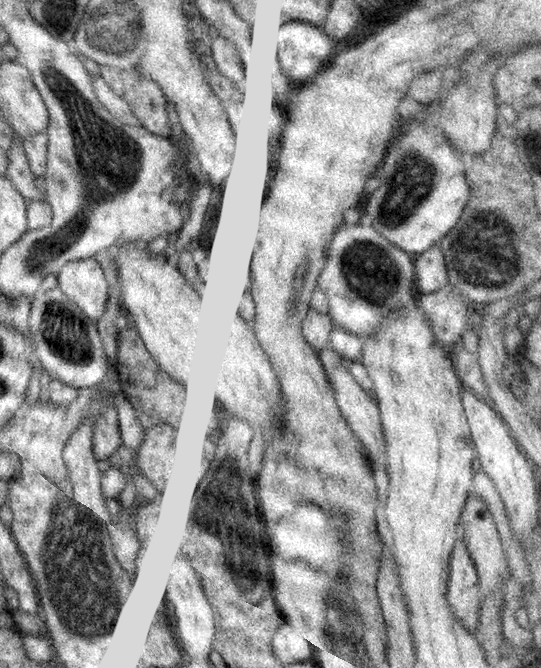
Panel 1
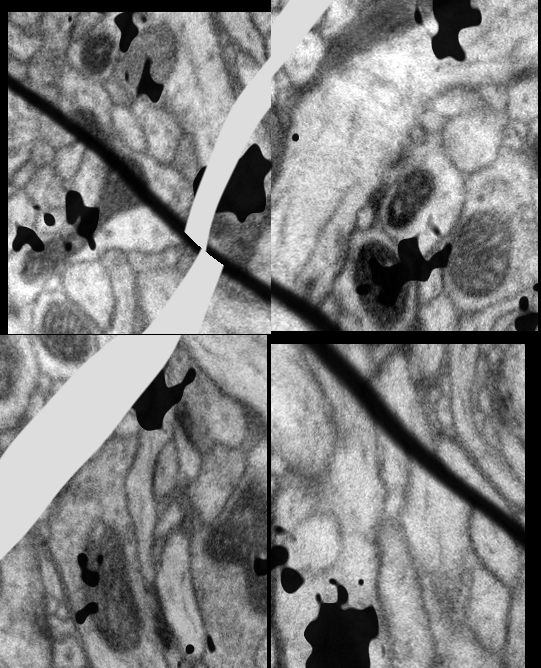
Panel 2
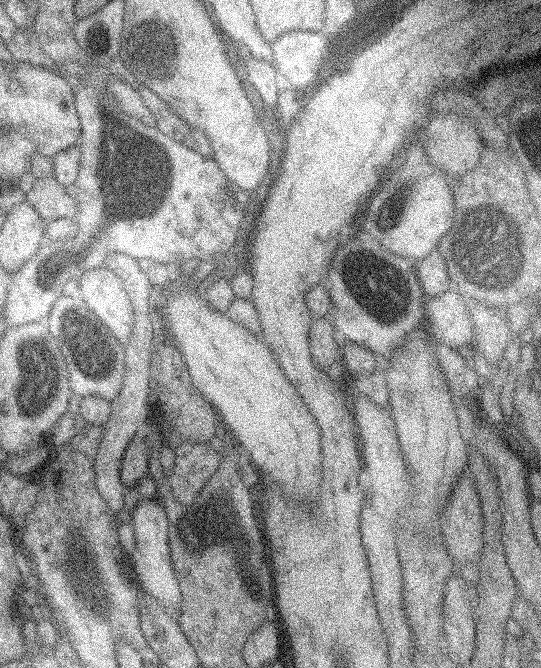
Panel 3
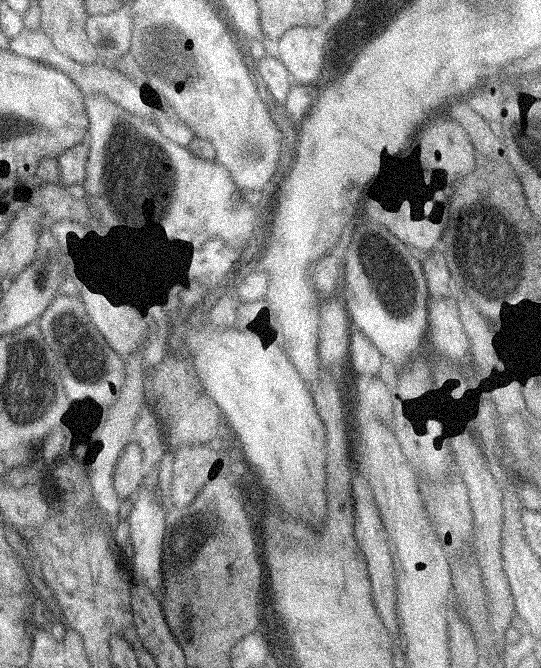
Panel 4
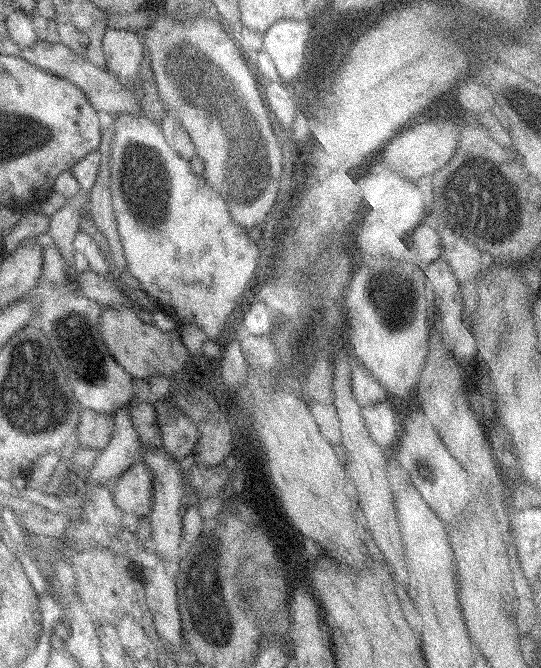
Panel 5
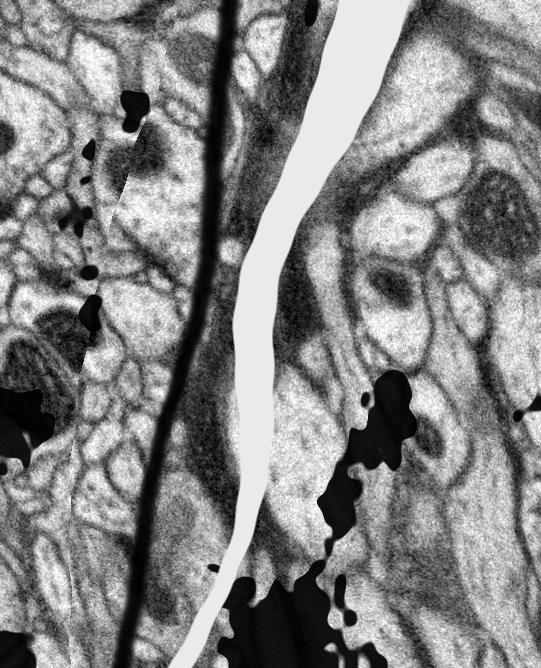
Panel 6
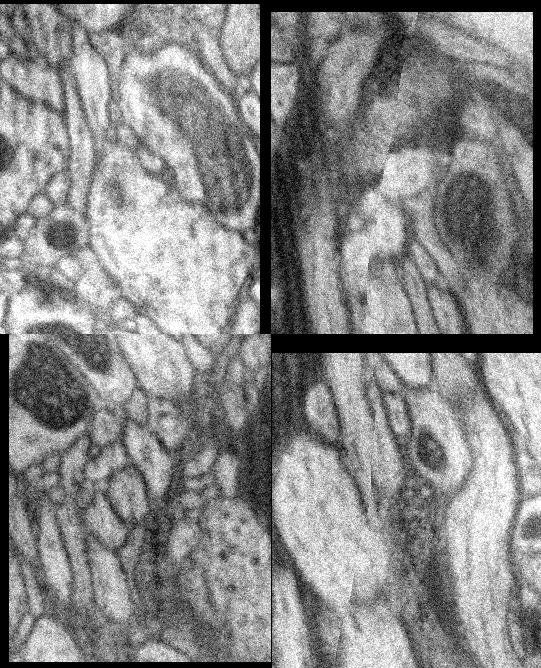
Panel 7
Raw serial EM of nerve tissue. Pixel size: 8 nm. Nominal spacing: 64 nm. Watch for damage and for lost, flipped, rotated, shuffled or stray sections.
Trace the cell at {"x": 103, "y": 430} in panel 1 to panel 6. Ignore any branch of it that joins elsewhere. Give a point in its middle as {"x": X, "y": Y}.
{"x": 126, "y": 468}

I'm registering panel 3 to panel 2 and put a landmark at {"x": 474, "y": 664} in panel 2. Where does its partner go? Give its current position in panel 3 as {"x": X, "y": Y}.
{"x": 447, "y": 656}

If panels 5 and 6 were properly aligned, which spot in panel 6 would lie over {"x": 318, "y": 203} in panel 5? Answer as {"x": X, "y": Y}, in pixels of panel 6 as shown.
{"x": 273, "y": 173}

